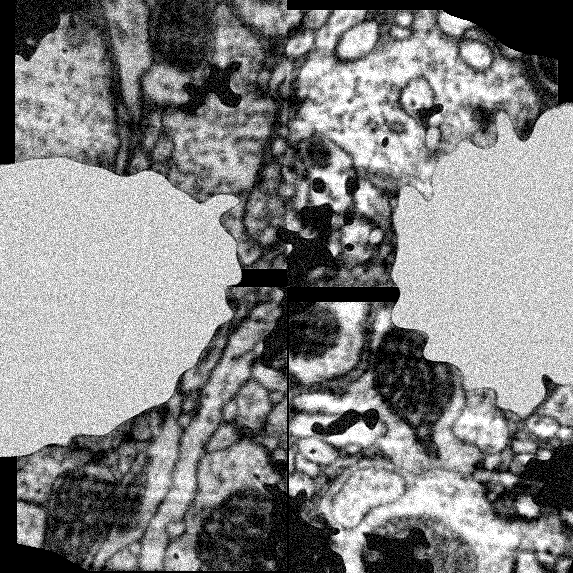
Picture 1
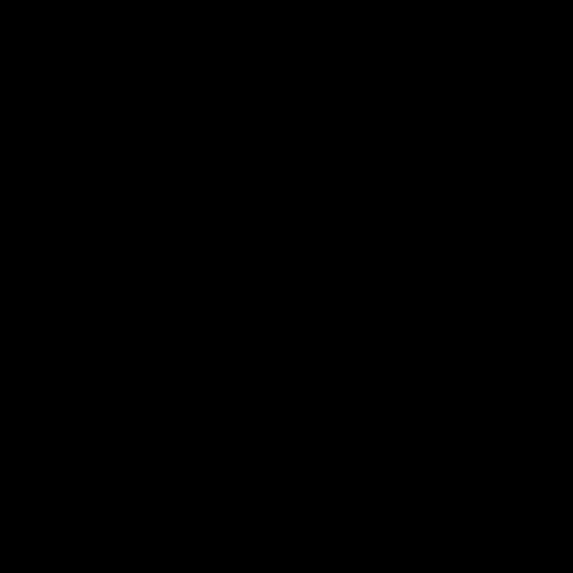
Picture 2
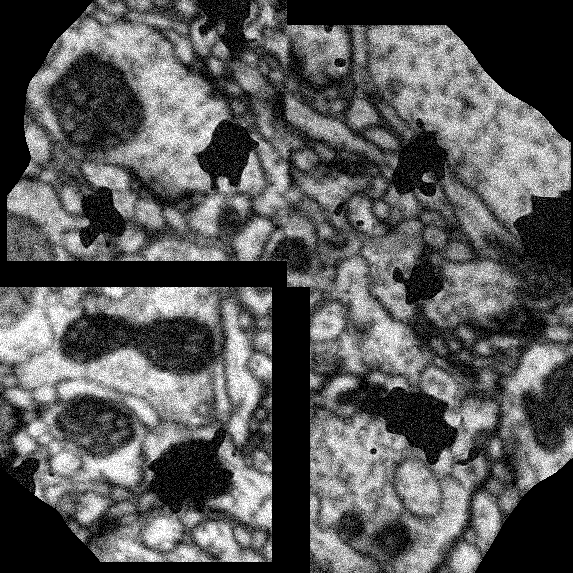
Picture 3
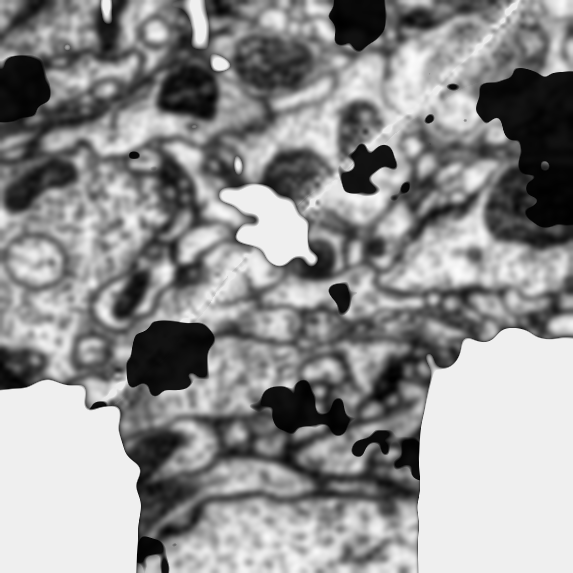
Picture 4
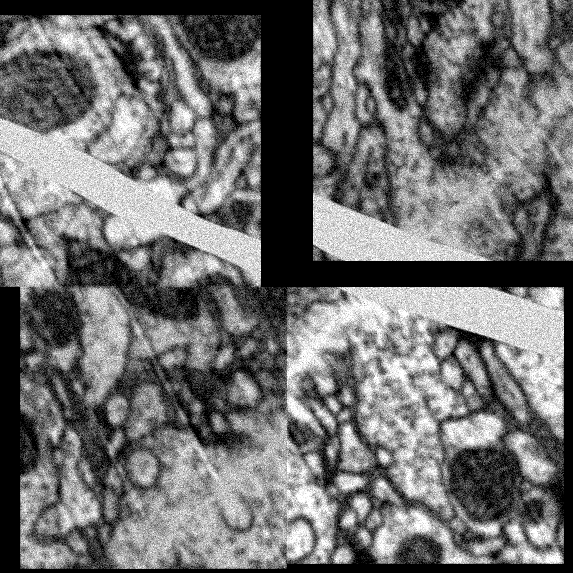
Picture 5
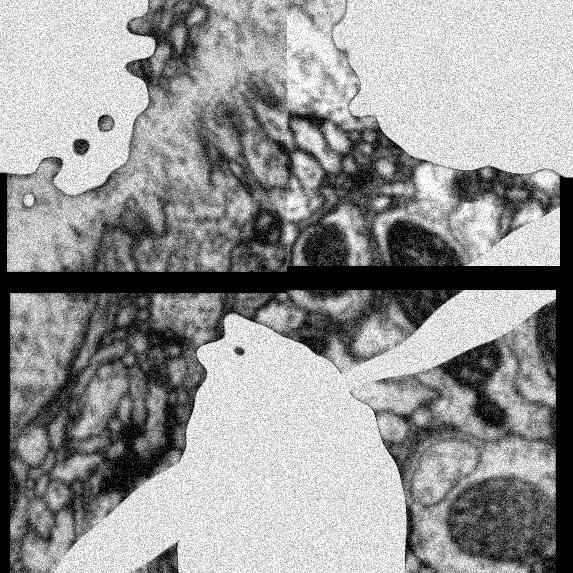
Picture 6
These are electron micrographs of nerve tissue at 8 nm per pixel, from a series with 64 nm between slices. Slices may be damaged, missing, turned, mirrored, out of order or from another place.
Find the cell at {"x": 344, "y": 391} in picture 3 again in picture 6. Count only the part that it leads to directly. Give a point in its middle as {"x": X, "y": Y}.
{"x": 283, "y": 121}

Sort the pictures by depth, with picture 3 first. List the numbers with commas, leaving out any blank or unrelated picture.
3, 4, 6, 1, 5

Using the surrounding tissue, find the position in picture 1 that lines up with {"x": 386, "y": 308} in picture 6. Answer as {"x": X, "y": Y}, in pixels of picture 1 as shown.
{"x": 355, "y": 376}

